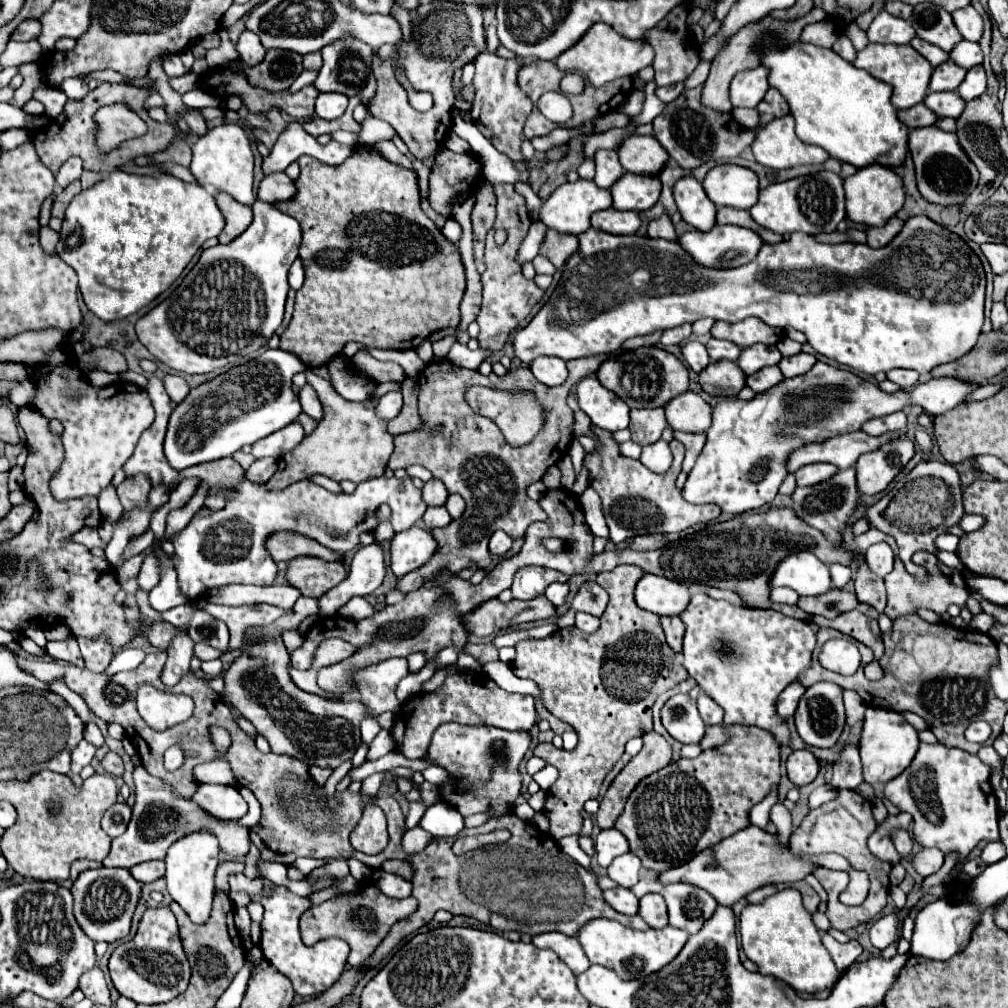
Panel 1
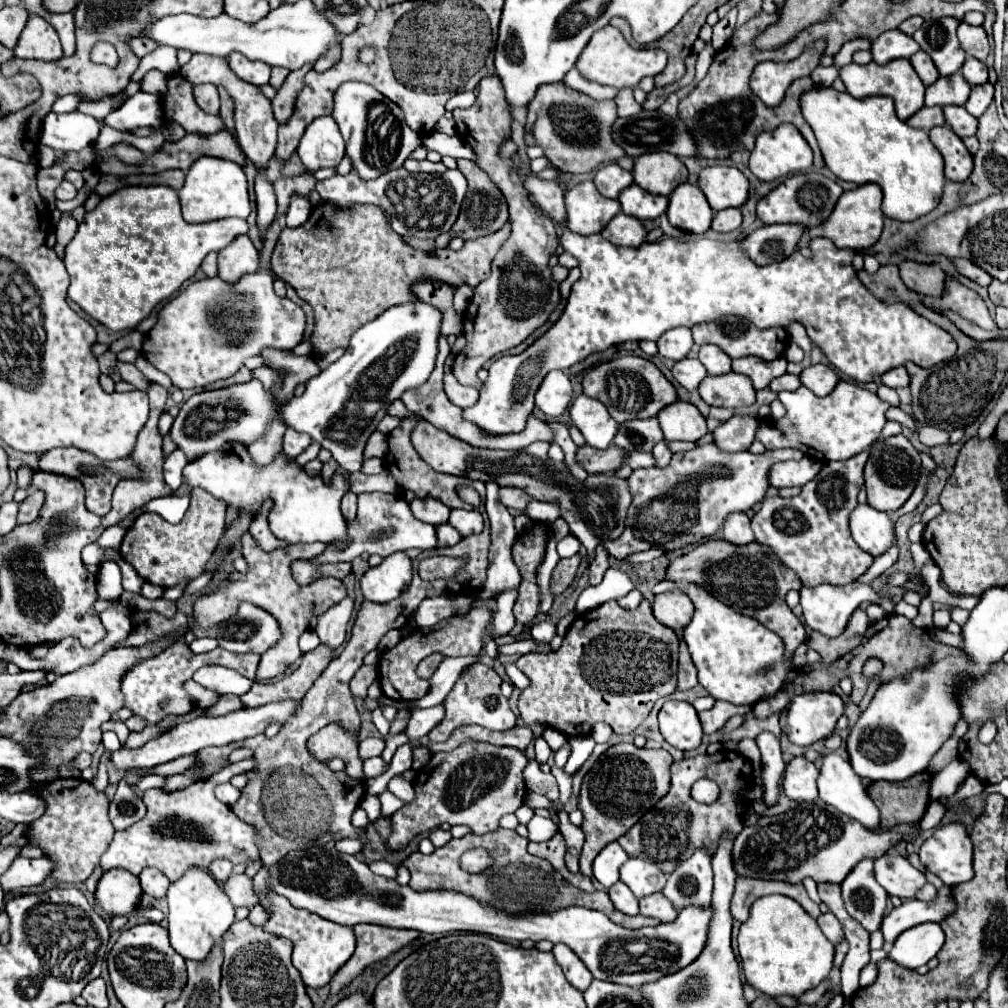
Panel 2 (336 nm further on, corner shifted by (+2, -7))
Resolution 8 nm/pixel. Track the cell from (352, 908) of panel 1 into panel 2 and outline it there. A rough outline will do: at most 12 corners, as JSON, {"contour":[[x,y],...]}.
{"contour":[[356,925],[356,957],[330,981],[338,993],[364,967],[420,937],[418,931]]}

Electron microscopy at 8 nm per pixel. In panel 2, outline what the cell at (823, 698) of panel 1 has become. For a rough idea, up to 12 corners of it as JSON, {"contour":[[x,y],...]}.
{"contour":[[812,691],[790,699],[780,727],[794,745],[830,737],[842,697]]}

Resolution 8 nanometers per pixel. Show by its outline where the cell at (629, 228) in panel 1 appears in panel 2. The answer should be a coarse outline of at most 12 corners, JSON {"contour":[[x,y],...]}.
{"contour":[[618,213],[600,235],[620,247],[640,247],[648,231]]}

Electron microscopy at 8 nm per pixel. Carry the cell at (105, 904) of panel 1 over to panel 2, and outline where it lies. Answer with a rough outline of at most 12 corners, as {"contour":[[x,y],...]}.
{"contour":[[126,869],[106,871],[98,905],[130,915],[142,897],[140,881]]}

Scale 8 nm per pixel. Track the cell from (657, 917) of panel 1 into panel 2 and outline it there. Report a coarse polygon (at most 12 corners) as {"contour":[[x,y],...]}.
{"contour":[[662,893],[640,899],[640,913],[662,923],[674,921],[678,909]]}

